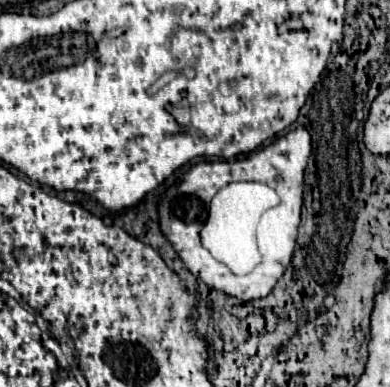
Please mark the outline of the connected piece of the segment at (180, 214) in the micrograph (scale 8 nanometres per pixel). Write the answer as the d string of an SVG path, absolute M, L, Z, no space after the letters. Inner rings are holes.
M297 127L293 131L287 131L285 135L277 137L271 145L261 149L259 153L251 153L245 159L237 161L203 161L193 165L185 177L183 183L167 189L159 203L159 219L161 219L161 231L171 241L173 249L179 253L185 267L203 283L209 287L223 291L231 297L237 297L241 301L253 301L267 297L285 269L291 263L295 241L297 241L297 227L301 221L301 205L303 205L303 173L307 167L311 155L311 135L305 127ZM233 181L257 181L273 187L277 195L281 197L281 203L265 213L265 227L257 227L257 245L263 255L263 261L249 273L249 275L233 275L221 261L213 259L211 253L201 245L199 231L203 223L207 221L209 203L215 197L219 189Z

